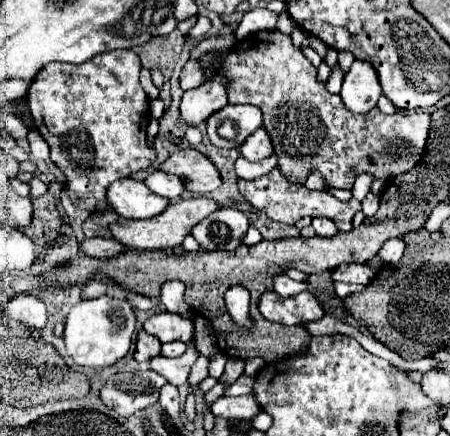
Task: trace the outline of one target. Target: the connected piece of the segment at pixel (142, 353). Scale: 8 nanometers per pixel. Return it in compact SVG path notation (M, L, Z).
M139 331L137 349L135 349L135 361L143 363L143 361L149 361L149 359L153 359L157 355L161 355L159 339L155 339L153 335L147 335L147 331Z

